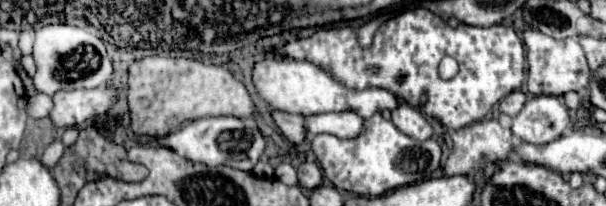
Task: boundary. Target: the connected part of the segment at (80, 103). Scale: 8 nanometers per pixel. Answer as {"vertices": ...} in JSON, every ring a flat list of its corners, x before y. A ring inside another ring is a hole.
{"vertices":[[104,85,90,91,58,91,50,111,50,121,56,127,82,127,84,123,108,113,118,103,118,91]]}

